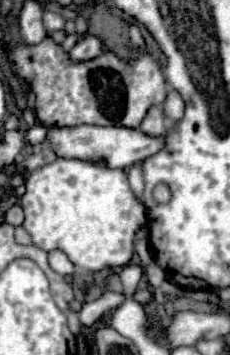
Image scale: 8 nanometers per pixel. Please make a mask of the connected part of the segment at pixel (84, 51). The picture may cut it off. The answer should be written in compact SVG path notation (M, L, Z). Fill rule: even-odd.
M84 34L80 38L80 42L70 50L70 58L74 62L82 62L82 60L90 60L90 58L96 58L104 52L102 48L102 40L98 36L92 36L92 34Z

